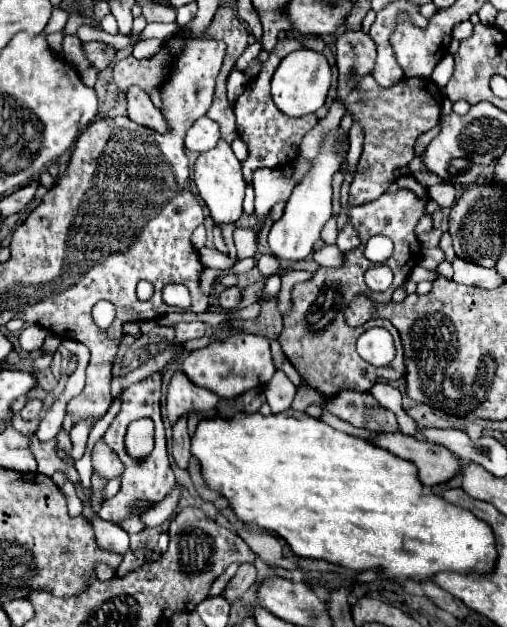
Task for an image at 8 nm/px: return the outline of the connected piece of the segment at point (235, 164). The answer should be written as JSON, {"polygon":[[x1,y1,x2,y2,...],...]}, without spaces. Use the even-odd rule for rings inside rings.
{"polygon":[[221,138,215,148,201,152,195,162,195,168,193,168,193,178,195,178,195,186,197,186,199,196,207,202,211,218,215,222,235,222,241,216,241,212,243,212,241,204,245,198,247,184,245,184,245,178,241,172,241,164,235,158,229,142,225,142]]}

